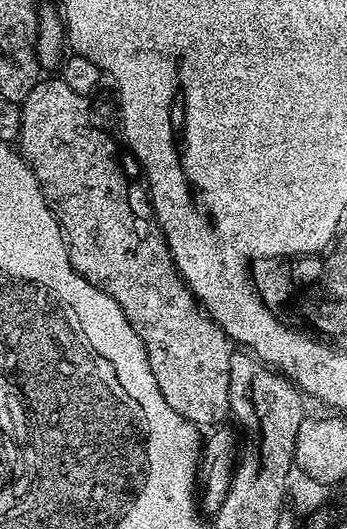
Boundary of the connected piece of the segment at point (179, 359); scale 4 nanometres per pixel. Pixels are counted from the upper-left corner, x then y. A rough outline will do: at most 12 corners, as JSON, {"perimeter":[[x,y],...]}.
{"perimeter":[[39,79],[17,151],[164,402],[230,411],[229,336],[87,97]]}

